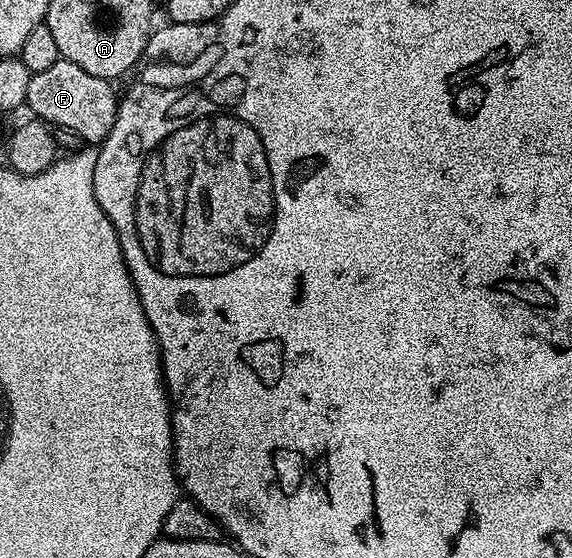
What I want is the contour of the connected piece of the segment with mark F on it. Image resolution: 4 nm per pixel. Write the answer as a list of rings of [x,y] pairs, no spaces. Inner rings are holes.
[[[60,58],[56,66],[48,66],[48,70],[31,75],[25,107],[31,108],[37,119],[55,129],[67,128],[80,139],[98,146],[112,130],[112,122],[116,122],[119,97],[114,96],[114,87],[111,81],[96,78],[88,74],[88,70],[80,70],[80,66]]]

